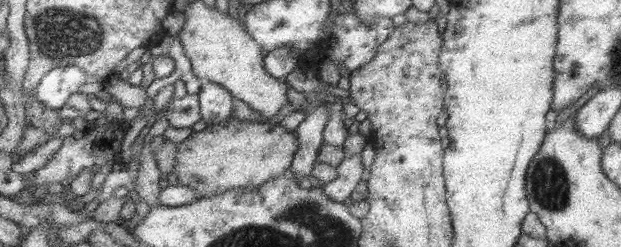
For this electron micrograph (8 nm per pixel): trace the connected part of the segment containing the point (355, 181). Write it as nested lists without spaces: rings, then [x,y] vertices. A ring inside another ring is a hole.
[[[347,155],[344,161],[337,167],[338,177],[323,186],[326,195],[329,195],[334,201],[346,201],[354,189],[360,185],[362,175],[364,175],[364,161],[362,155]]]

